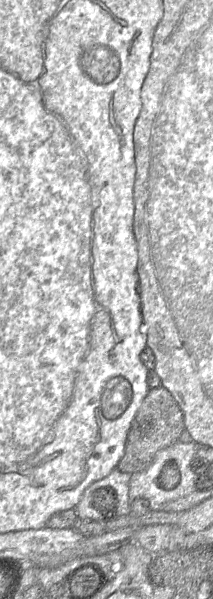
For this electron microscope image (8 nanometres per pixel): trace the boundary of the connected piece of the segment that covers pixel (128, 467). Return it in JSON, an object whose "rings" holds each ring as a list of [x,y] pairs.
{"rings":[[[162,386],[150,389],[132,421],[126,439],[125,452],[117,469],[128,474],[146,470],[156,454],[177,442],[184,430],[184,416],[172,394]]]}

